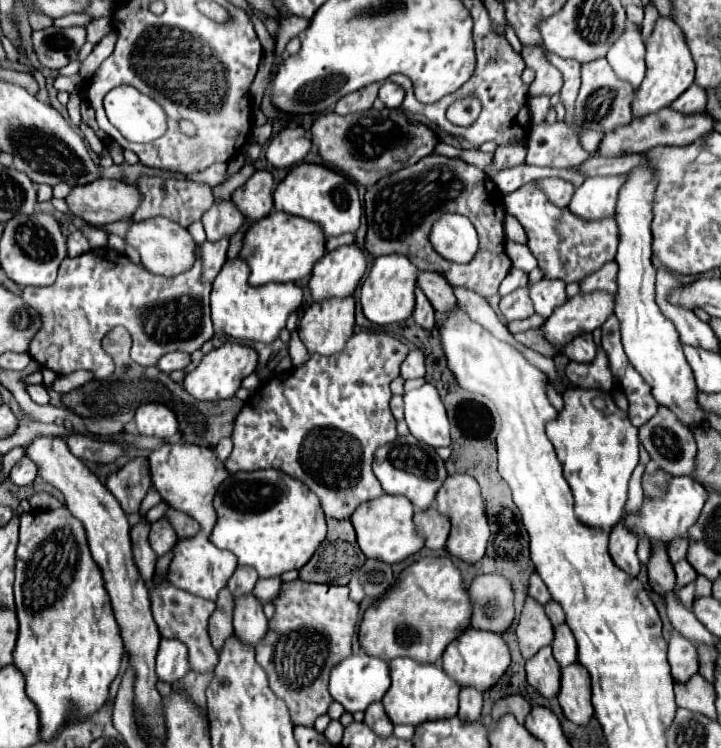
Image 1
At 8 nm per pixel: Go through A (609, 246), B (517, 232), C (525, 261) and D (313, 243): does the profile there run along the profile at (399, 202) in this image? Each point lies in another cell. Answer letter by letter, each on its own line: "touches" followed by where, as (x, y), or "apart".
A: touches (504, 205)
B: touches (503, 228)
C: touches (508, 255)
D: apart

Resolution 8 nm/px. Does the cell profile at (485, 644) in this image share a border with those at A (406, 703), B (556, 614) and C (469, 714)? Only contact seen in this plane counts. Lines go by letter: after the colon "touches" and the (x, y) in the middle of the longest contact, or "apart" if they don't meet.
A: touches (450, 676)
B: apart
C: touches (475, 688)

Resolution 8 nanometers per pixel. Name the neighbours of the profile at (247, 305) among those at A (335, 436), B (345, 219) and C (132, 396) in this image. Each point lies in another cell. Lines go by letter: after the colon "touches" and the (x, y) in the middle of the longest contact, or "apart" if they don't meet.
A: apart
B: apart
C: apart

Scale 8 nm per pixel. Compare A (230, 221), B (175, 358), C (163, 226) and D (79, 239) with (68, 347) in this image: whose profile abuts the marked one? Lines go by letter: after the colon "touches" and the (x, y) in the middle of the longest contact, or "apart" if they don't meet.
A: touches (217, 240)
B: touches (172, 351)
C: touches (175, 274)
D: touches (79, 254)

